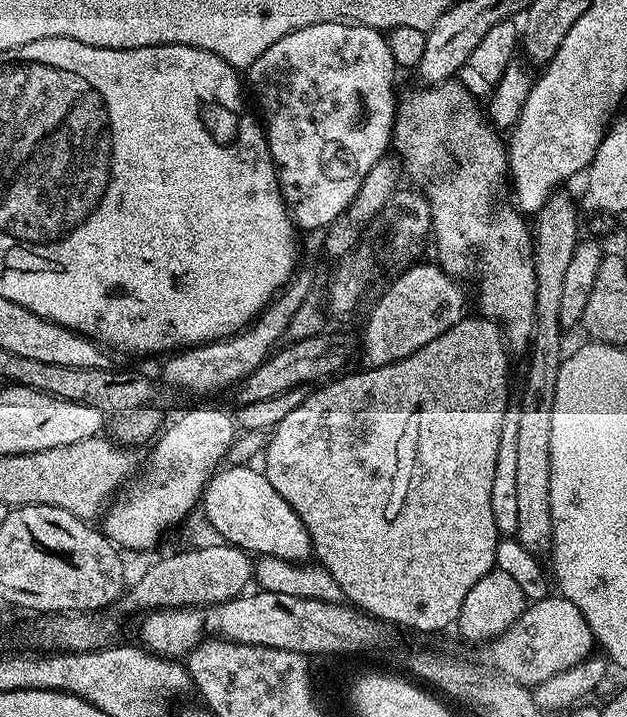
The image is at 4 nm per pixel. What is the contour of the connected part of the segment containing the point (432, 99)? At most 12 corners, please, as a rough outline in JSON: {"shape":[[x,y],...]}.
{"shape":[[455,79],[398,100],[435,263],[476,280],[513,353],[536,327],[534,236],[501,133]]}

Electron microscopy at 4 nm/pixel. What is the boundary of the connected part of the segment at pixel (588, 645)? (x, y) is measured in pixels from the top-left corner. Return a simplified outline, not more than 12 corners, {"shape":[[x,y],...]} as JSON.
{"shape":[[544,596],[487,645],[487,663],[535,686],[594,652],[582,610]]}

